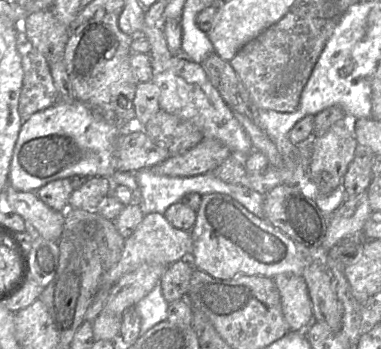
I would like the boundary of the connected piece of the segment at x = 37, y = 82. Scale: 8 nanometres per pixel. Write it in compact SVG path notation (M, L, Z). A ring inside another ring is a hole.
M18 26L16 47L21 57L23 84L18 111L23 120L47 109L60 100L52 79L49 64L33 46L21 26Z

